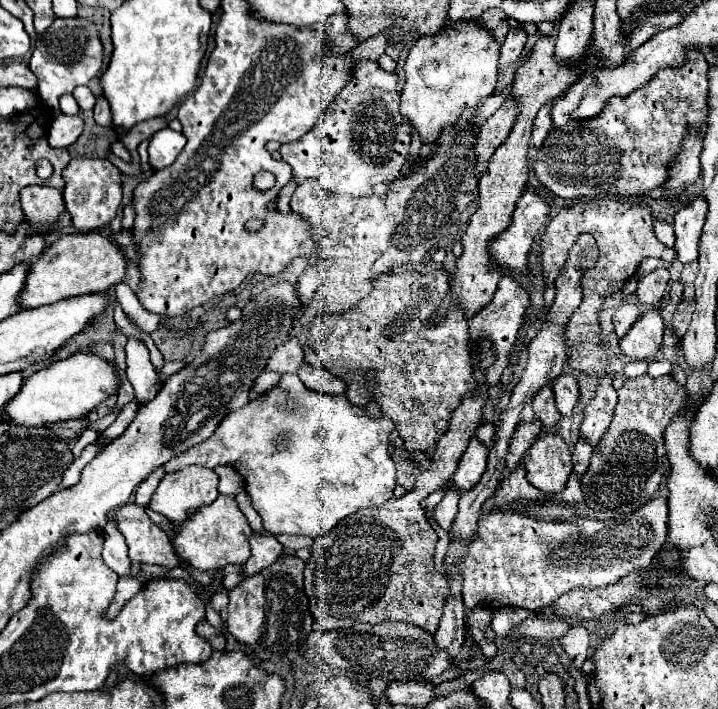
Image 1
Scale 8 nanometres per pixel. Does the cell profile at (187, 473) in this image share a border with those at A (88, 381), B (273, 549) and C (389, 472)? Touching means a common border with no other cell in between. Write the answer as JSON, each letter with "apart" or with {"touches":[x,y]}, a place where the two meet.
{"A":"apart","B":"apart","C":{"touches":[190,465]}}

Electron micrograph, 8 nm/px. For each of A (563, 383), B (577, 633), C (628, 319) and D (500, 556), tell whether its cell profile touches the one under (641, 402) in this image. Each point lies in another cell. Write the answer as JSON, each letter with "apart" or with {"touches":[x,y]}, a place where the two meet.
{"A":"apart","B":"apart","C":"apart","D":{"touches":[621,516]}}

